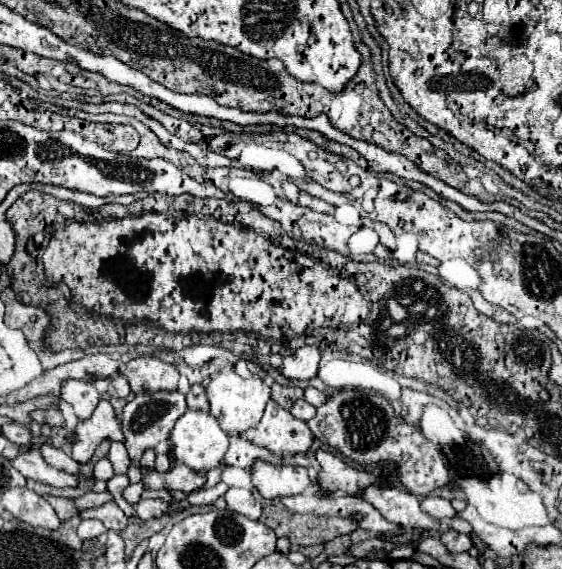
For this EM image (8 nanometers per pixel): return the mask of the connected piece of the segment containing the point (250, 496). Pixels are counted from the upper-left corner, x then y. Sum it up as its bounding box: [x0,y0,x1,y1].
[226,488,262,520]

